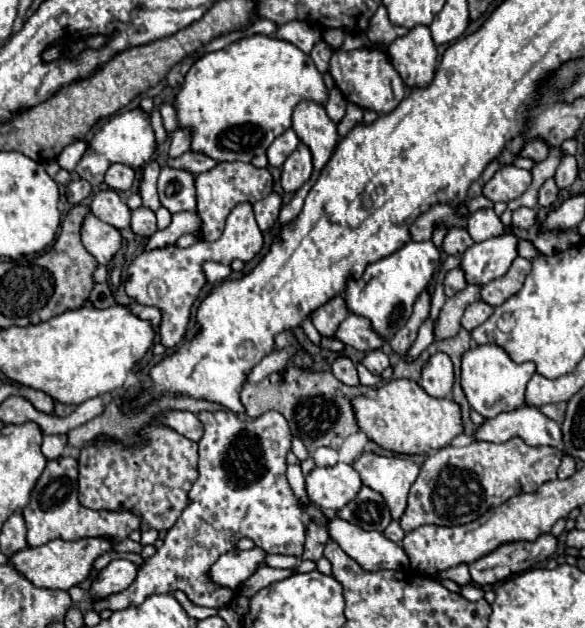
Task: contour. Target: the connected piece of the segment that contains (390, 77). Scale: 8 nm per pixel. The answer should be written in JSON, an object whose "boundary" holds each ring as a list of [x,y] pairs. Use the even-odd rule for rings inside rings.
{"boundary":[[[363,47],[353,51],[339,51],[333,53],[329,63],[329,73],[335,79],[335,85],[341,89],[343,97],[363,109],[373,109],[379,115],[391,113],[401,99],[405,97],[405,83],[399,73],[393,69],[387,51],[377,47]]]}

